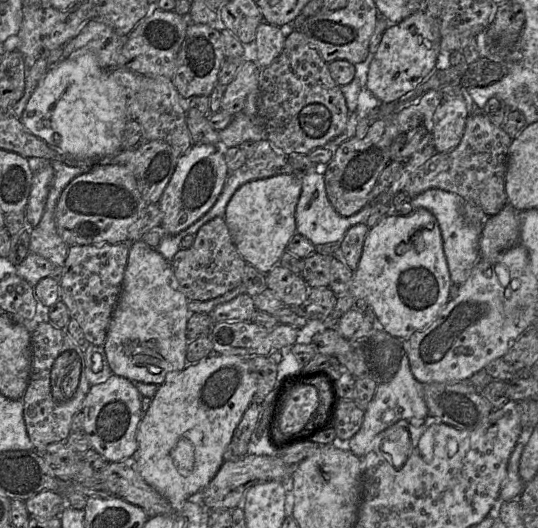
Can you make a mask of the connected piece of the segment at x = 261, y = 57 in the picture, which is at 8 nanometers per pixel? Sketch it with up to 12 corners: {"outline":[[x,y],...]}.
{"outline":[[259,24],[250,57],[260,68],[283,51],[281,27]]}

